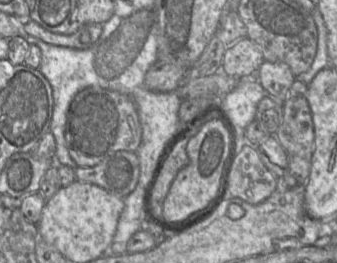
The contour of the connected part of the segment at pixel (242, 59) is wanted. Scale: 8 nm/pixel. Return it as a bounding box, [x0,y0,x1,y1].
[221,36,264,78]

